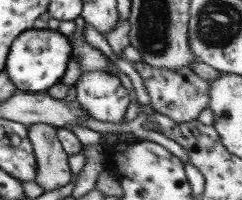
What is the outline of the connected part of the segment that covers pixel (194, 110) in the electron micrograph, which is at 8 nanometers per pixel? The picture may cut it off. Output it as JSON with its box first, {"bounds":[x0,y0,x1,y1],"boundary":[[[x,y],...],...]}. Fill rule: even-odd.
{"bounds":[132,59,209,122],"boundary":[[[143,59],[133,62],[132,66],[143,79],[145,90],[151,98],[151,108],[155,113],[167,116],[175,122],[189,122],[197,119],[209,104],[209,84],[189,67],[177,69],[155,68]]]}

